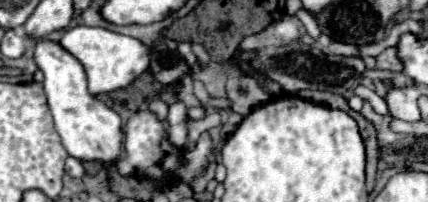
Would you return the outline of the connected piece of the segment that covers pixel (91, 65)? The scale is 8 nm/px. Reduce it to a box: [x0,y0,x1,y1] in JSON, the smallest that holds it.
[60,25,152,95]

